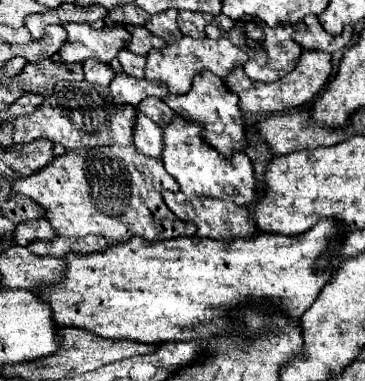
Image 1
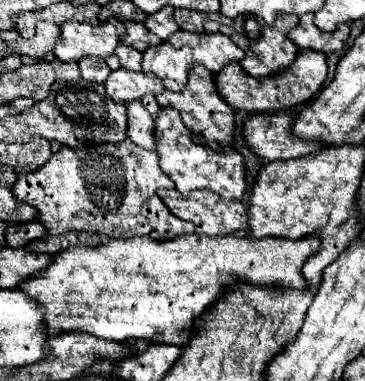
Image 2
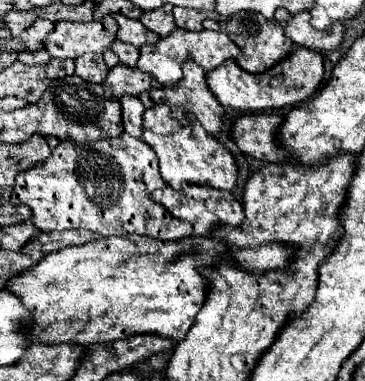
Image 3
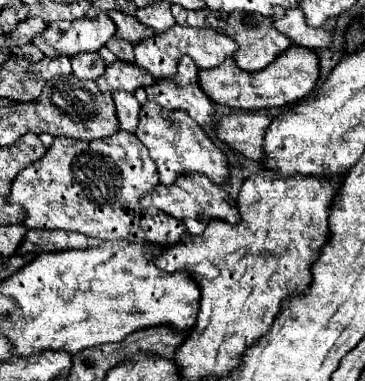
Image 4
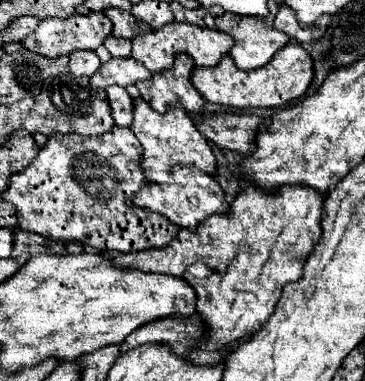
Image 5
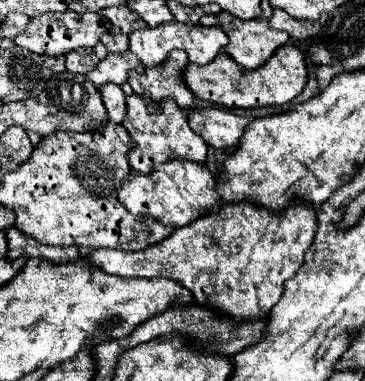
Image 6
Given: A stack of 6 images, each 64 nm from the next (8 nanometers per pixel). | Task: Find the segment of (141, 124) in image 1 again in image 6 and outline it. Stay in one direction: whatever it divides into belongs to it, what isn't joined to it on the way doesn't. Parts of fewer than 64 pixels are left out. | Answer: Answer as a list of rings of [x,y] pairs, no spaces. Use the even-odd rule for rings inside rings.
[[[104,84],[104,88],[100,88],[102,92],[102,100],[104,106],[108,110],[108,118],[116,124],[122,124],[126,118],[126,94],[122,92],[120,86],[116,84]]]

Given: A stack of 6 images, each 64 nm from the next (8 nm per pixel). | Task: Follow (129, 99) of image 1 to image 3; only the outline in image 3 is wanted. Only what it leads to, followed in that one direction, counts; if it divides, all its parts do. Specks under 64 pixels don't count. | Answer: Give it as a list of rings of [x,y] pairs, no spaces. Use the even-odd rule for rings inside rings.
[[[124,64],[114,66],[106,82],[102,84],[106,96],[110,98],[122,98],[122,96],[140,96],[142,92],[150,92],[152,88],[160,88],[160,84],[154,80],[154,76],[140,72],[138,68],[128,68]]]

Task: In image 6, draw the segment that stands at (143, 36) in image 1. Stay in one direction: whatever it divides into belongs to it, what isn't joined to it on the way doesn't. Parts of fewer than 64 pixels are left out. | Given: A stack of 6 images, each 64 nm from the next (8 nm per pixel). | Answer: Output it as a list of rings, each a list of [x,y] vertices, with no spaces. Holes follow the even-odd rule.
[[[114,6],[114,8],[104,8],[100,12],[102,16],[106,16],[112,22],[112,32],[114,34],[132,34],[134,30],[142,30],[148,28],[144,24],[144,20],[140,20],[140,16],[136,16],[136,12],[132,12],[128,6]]]

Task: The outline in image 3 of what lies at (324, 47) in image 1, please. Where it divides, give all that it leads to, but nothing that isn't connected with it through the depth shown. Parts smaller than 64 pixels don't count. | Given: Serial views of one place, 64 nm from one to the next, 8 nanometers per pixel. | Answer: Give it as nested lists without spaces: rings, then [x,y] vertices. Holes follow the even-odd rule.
[[[298,12],[294,14],[290,20],[286,22],[278,22],[286,36],[296,44],[296,46],[304,46],[310,50],[318,50],[318,52],[326,52],[326,50],[336,50],[342,42],[342,26],[334,26],[328,32],[320,32],[314,30],[310,26],[310,14],[308,12]]]

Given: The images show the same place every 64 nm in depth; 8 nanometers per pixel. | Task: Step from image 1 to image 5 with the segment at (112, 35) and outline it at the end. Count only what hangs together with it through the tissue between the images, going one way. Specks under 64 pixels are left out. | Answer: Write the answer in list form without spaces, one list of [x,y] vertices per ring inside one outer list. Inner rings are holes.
[[[92,12],[90,16],[70,16],[68,20],[42,20],[40,28],[36,28],[36,32],[28,34],[22,44],[36,54],[48,56],[48,58],[58,58],[58,56],[68,56],[74,50],[96,50],[104,38],[108,38],[112,34],[112,22],[108,20],[108,16],[104,12]]]

